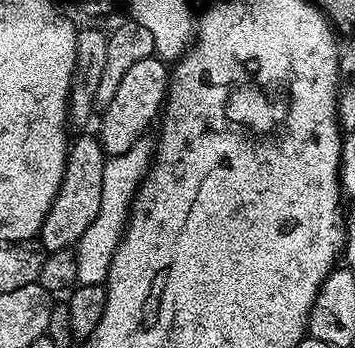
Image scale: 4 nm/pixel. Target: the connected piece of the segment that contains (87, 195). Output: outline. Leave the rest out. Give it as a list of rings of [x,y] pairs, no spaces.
[[[95,132],[73,136],[68,147],[68,162],[58,187],[58,195],[46,215],[38,234],[39,248],[45,254],[71,250],[82,239],[86,227],[94,223],[98,216],[98,206],[102,204],[102,167],[106,160],[104,148]]]

